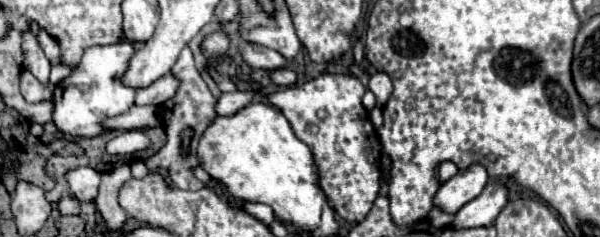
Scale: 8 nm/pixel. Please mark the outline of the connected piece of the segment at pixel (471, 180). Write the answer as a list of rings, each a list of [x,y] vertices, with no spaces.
[[[471,165],[459,171],[455,177],[451,177],[447,183],[443,183],[433,203],[447,213],[457,213],[465,203],[469,203],[483,191],[487,179],[489,175],[485,165]]]

